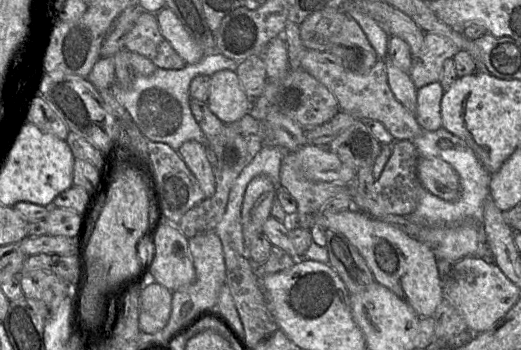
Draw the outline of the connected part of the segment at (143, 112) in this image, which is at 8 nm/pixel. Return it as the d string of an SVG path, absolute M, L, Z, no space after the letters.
M220 53L206 54L198 63L187 65L180 70L168 70L156 68L149 76L135 76L128 89L122 89L118 83L114 82L112 93L117 102L129 113L132 121L138 127L140 132L150 141L165 143L178 150L186 141L197 141L206 145L206 138L200 126L196 122L190 109L189 86L192 80L200 75L212 76L221 70L235 71L237 62L223 56Z

